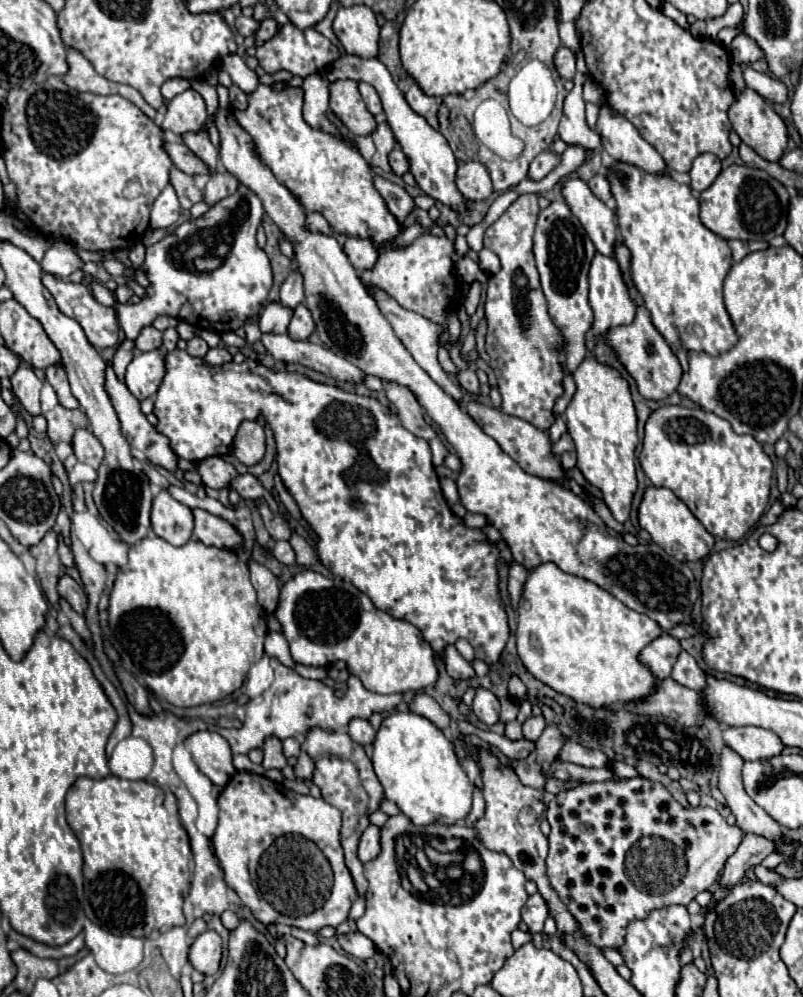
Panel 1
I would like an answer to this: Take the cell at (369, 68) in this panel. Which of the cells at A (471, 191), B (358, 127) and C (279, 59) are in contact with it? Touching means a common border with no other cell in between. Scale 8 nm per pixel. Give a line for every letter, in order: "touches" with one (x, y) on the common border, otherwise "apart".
A: touches (456, 184)
B: touches (345, 79)
C: touches (332, 62)

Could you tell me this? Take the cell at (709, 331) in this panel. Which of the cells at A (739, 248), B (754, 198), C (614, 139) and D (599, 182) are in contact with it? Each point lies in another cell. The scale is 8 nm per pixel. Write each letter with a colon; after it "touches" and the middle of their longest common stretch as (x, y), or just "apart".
A: touches (731, 250)
B: touches (706, 225)
C: touches (639, 168)
D: touches (610, 189)

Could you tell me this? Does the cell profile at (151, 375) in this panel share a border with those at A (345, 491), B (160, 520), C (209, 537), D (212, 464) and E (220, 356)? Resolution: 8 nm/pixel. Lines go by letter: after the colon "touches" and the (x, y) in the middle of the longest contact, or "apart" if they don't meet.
A: touches (163, 375)
B: apart
C: apart
D: apart
E: apart

